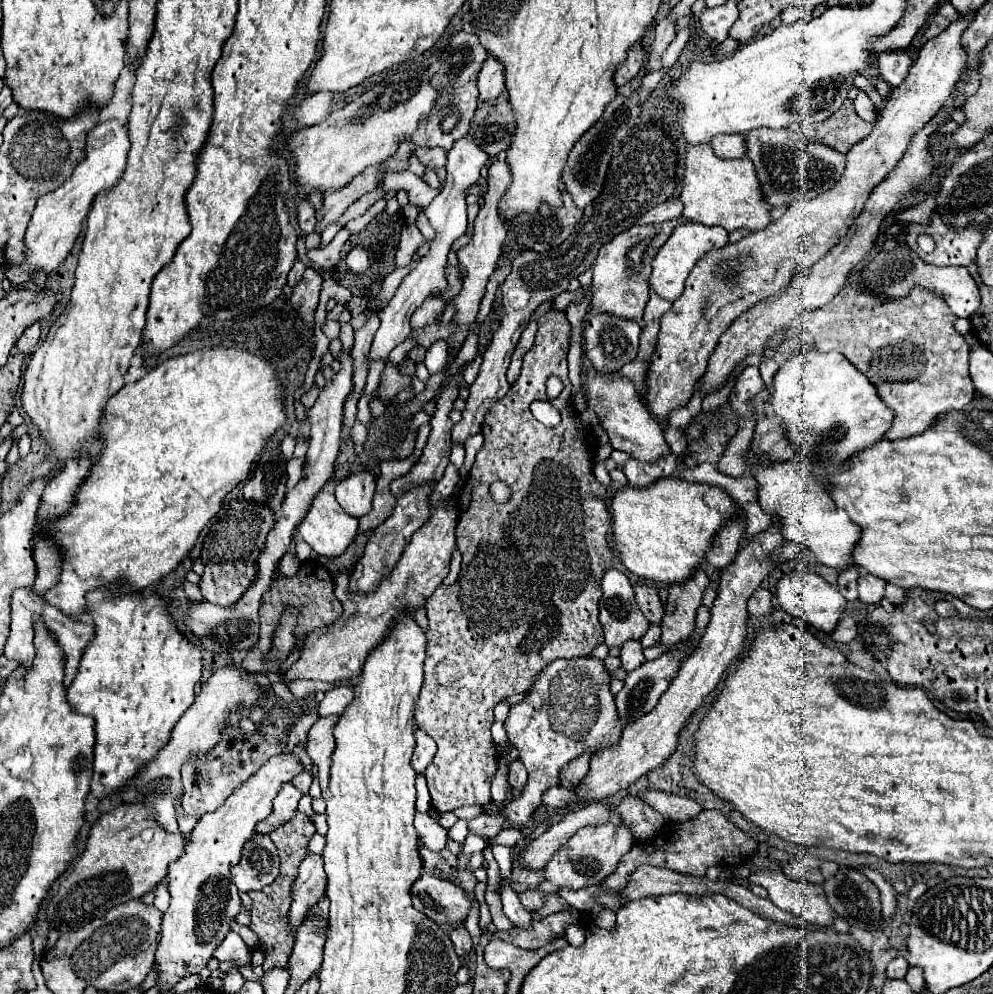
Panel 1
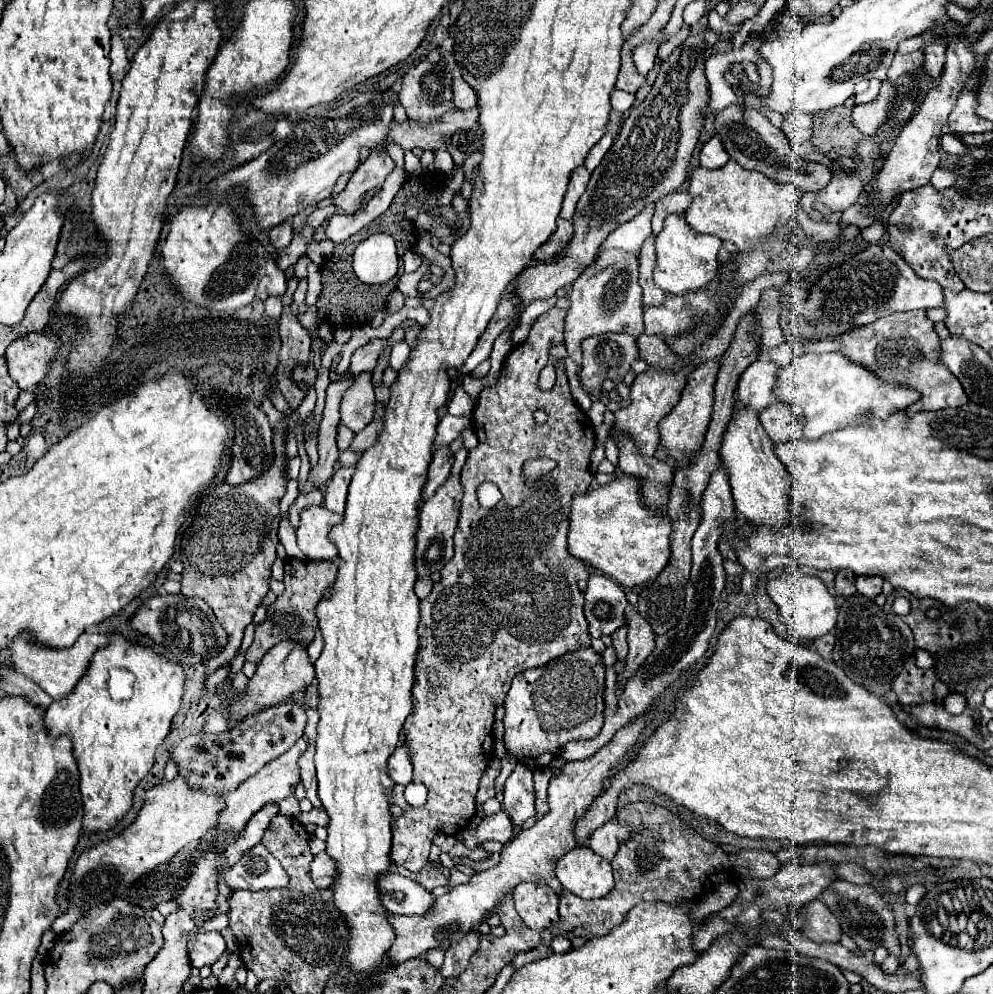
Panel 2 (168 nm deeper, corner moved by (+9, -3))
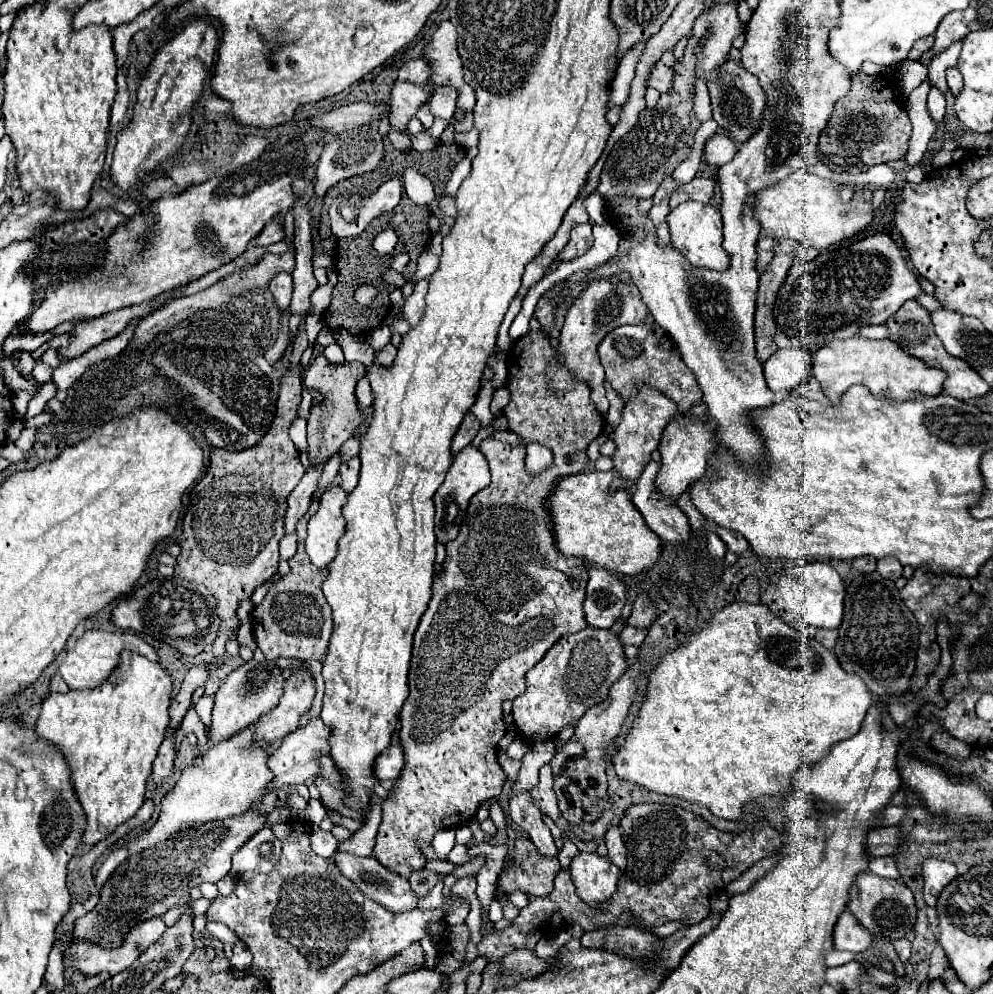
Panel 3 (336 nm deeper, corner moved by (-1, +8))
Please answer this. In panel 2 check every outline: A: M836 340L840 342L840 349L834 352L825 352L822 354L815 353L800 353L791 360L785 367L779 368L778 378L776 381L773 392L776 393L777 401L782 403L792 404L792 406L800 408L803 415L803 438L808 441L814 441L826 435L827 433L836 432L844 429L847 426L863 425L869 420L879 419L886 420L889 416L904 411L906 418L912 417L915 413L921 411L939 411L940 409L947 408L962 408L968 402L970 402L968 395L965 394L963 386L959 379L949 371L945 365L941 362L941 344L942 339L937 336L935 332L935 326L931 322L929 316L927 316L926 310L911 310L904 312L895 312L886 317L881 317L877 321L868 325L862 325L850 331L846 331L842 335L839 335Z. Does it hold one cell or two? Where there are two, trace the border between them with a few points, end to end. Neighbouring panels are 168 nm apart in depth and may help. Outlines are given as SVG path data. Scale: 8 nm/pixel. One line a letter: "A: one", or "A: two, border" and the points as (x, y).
A: two, border (837, 351), (885, 382), (904, 383), (913, 388), (919, 394), (918, 398), (903, 410)

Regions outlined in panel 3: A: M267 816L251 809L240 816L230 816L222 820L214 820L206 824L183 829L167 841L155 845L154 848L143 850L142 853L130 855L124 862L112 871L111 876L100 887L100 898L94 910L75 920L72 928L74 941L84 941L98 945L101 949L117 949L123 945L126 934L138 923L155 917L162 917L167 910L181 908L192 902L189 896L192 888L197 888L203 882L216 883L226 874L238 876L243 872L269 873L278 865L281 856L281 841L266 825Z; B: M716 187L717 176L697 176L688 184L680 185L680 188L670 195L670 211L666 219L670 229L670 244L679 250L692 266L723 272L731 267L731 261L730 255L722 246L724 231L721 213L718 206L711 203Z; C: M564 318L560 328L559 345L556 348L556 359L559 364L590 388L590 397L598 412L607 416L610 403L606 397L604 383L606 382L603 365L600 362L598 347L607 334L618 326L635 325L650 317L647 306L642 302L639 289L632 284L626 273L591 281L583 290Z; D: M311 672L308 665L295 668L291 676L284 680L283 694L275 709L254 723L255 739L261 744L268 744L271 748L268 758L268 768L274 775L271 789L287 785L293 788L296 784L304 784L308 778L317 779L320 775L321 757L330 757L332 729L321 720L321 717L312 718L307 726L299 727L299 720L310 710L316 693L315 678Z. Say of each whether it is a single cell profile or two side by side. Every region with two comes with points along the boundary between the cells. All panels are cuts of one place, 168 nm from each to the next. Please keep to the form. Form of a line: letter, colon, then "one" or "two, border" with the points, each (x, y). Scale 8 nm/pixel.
A: two, border (265, 825), (234, 852), (228, 872)
B: two, border (710, 202), (687, 200), (670, 209)
C: one
D: two, border (298, 727), (291, 731), (275, 748), (271, 749)

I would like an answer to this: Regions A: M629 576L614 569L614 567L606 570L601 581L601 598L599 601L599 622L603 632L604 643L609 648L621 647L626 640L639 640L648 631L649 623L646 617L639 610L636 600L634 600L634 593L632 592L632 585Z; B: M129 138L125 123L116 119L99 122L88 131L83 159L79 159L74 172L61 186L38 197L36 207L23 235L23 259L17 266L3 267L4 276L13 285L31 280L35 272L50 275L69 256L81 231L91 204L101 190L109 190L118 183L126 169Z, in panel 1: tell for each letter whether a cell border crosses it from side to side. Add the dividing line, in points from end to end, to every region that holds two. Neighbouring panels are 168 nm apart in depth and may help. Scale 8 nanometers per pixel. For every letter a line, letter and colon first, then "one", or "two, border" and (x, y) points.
A: one
B: one

